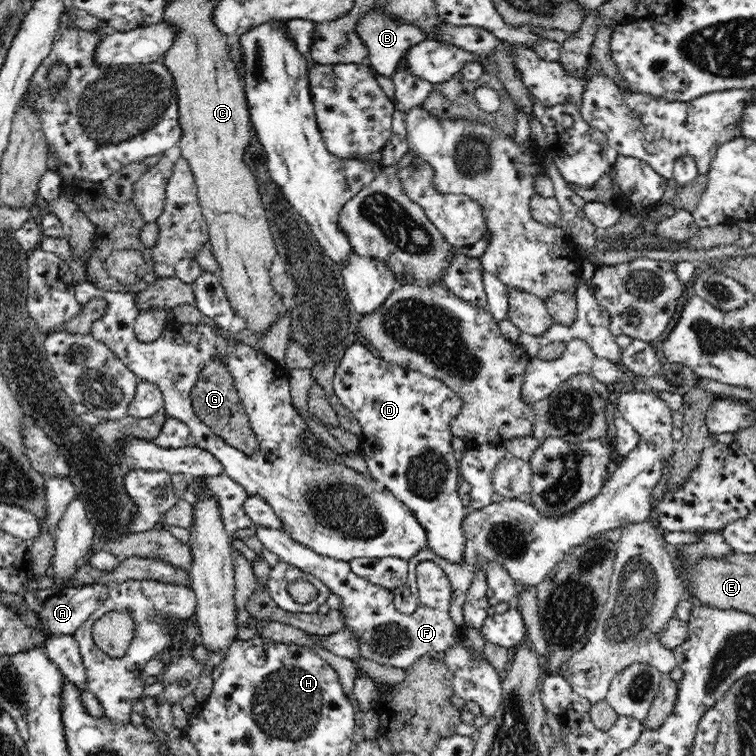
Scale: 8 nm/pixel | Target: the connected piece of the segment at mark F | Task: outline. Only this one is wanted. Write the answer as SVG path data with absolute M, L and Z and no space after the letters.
M255 526L256 536L262 544L278 555L279 561L292 567L300 568L322 581L328 586L328 591L342 599L341 612L344 615L347 630L360 635L358 647L359 656L364 660L372 660L378 664L386 664L404 671L418 658L429 656L434 660L444 661L444 653L455 648L463 640L463 626L455 625L451 620L451 583L443 568L434 562L420 562L416 566L416 577L420 604L414 614L399 612L393 605L393 594L385 587L370 583L358 577L352 571L349 562L343 562L329 556L322 556L312 549L300 544L283 529L274 527Z

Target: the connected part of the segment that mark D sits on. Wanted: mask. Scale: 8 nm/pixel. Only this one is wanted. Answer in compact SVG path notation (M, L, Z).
M358 342L349 346L338 364L332 387L340 402L354 414L362 426L358 451L369 467L369 474L382 482L417 515L427 531L430 550L451 565L462 565L465 562L466 542L462 523L467 510L462 505L458 491L459 455L452 449L450 441L453 437L450 420L458 414L461 405L458 396L442 381L388 364L365 343Z

